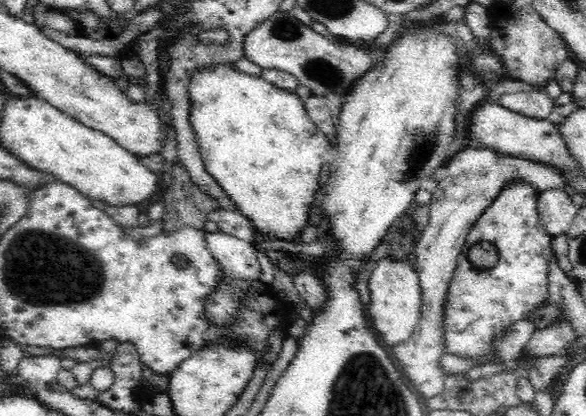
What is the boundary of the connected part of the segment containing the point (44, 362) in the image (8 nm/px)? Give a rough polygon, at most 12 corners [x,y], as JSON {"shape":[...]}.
{"shape":[[56,355],[24,356],[17,378],[46,387],[56,380]]}

